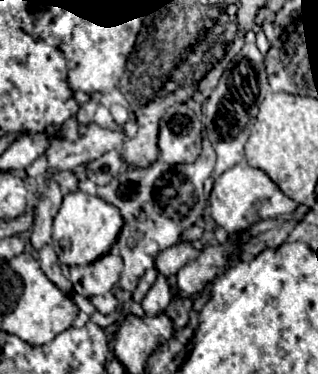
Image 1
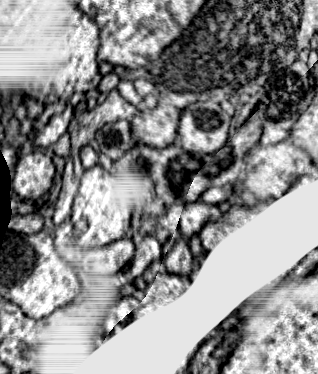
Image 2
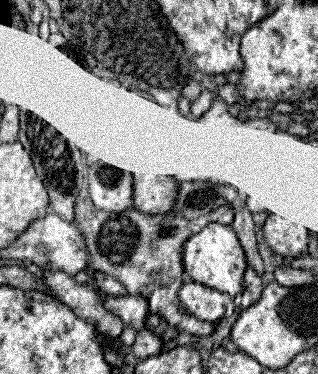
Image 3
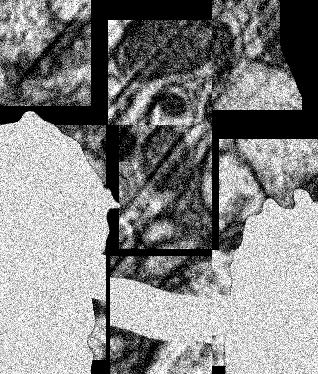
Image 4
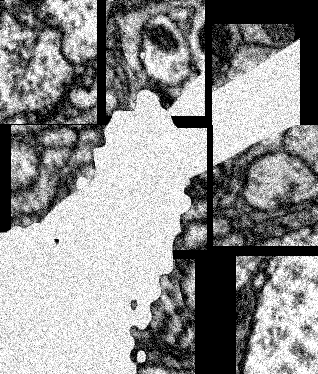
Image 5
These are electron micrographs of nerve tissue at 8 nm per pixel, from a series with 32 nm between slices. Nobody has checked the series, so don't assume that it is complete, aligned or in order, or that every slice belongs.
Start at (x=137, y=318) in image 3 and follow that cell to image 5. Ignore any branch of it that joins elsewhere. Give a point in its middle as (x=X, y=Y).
(x=198, y=234)

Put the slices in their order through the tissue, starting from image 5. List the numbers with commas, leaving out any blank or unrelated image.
5, 4, 1, 2, 3

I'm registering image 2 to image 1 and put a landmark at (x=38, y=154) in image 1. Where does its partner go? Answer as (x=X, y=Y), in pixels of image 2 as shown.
(x=65, y=129)

